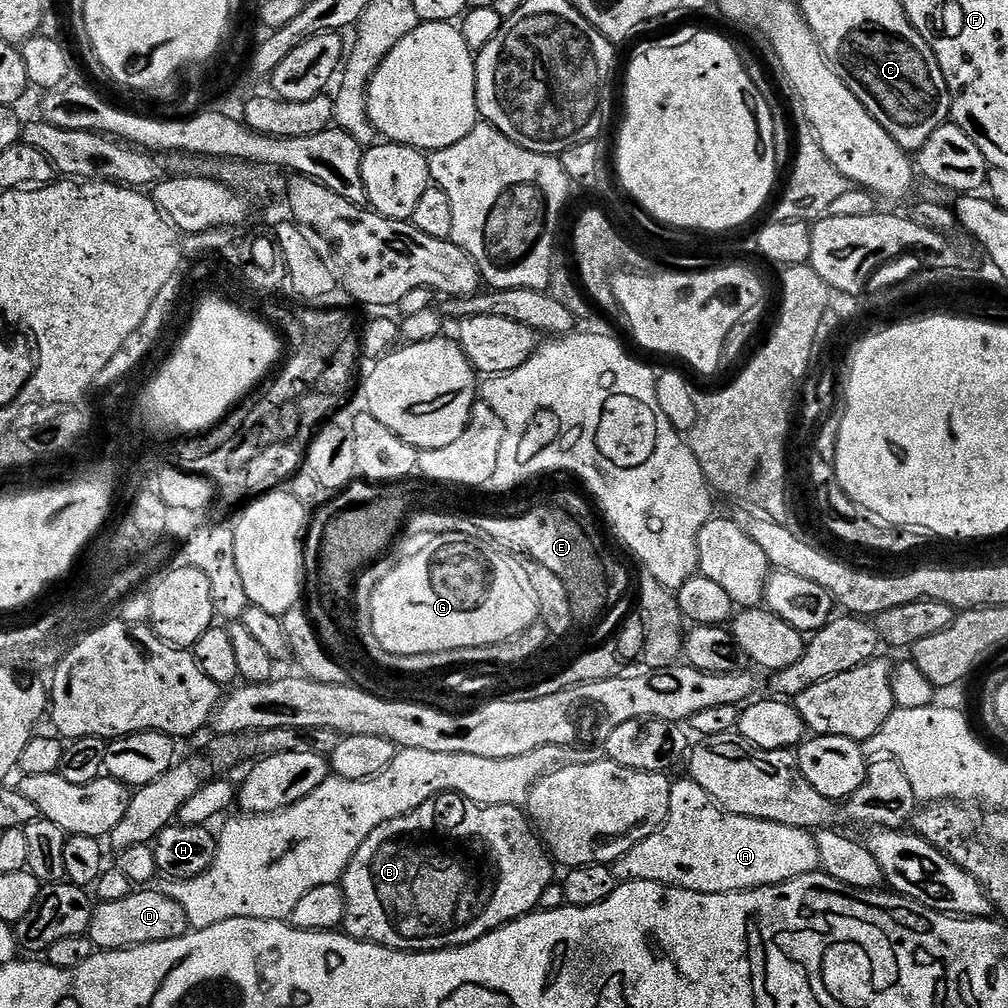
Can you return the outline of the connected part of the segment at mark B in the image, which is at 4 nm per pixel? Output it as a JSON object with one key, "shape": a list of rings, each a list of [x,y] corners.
{"shape":[[[442,792],[433,800],[427,800],[425,804],[418,806],[418,810],[402,818],[382,822],[382,826],[378,826],[378,830],[374,830],[374,834],[370,834],[370,838],[366,838],[362,846],[358,846],[358,852],[344,872],[342,881],[346,902],[342,931],[345,936],[353,936],[355,940],[364,940],[367,944],[377,944],[383,948],[397,948],[399,952],[440,952],[444,948],[461,948],[463,944],[474,942],[504,924],[537,911],[540,908],[542,890],[554,883],[552,868],[554,869],[554,861],[524,808],[476,804],[456,792]]]}

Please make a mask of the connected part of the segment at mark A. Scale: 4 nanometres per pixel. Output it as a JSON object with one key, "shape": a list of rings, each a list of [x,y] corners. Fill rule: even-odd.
{"shape":[[[683,778],[672,788],[668,796],[668,817],[657,827],[650,838],[640,840],[638,846],[631,848],[622,858],[611,865],[617,881],[653,880],[659,884],[669,884],[682,890],[722,894],[723,892],[745,892],[751,888],[766,888],[781,884],[799,876],[817,871],[820,855],[815,835],[807,828],[782,826],[769,820],[759,820],[749,816],[739,816],[725,812],[698,782]]]}

